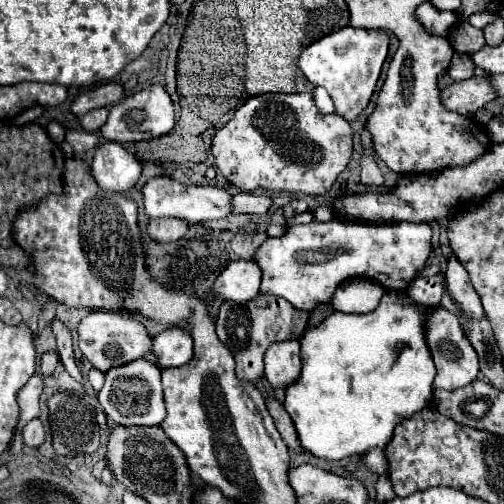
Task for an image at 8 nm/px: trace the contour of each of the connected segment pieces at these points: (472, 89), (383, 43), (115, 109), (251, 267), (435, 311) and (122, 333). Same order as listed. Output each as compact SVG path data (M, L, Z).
M474 76L470 80L454 82L440 92L440 100L448 106L450 112L458 112L466 118L474 116L476 110L484 108L496 98L494 90L488 84L488 76Z
M346 26L306 46L298 58L298 68L314 86L326 88L334 100L338 116L352 122L368 106L386 54L388 36L382 30Z
M152 84L134 96L112 106L108 114L108 122L102 126L102 136L112 142L138 142L138 140L152 140L158 136L166 136L176 124L174 118L174 104L164 86Z
M252 260L232 262L216 278L212 292L222 300L248 302L258 296L260 286L260 268Z
M434 306L428 312L428 322L426 322L426 340L436 364L436 378L434 378L434 386L436 388L446 388L446 390L454 390L454 388L462 388L470 382L474 382L478 378L480 366L478 366L478 356L476 350L470 346L468 338L464 336L458 318L450 312L446 312L442 306Z
M92 312L80 320L78 334L84 358L88 358L90 364L100 372L114 366L124 366L126 362L134 362L134 358L144 358L152 352L152 336L148 334L146 326L122 312Z

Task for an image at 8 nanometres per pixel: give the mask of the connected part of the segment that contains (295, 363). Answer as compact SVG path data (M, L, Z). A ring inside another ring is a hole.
M284 340L276 342L266 350L264 374L272 390L286 390L300 376L300 342Z

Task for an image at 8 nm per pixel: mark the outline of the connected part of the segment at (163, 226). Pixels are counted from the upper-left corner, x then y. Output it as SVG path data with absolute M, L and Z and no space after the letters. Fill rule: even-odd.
M162 218L162 220L152 220L146 230L154 242L166 244L166 242L176 242L178 238L182 238L188 230L188 224L174 218Z

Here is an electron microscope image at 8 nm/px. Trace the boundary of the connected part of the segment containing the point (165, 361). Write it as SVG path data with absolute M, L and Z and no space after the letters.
M166 328L154 336L154 354L158 358L160 368L182 366L190 362L194 354L194 340L190 340L190 332L182 328Z

